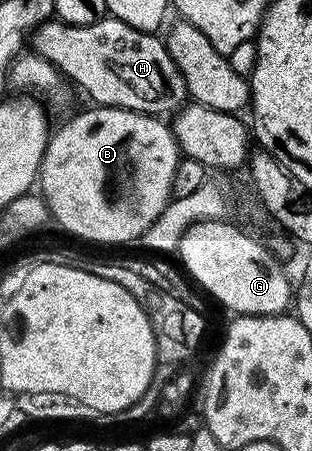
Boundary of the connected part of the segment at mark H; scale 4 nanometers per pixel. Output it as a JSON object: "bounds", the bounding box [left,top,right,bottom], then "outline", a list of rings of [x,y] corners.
{"bounds":[31,17,187,117],"outline":[[[54,17],[38,24],[31,35],[31,47],[36,54],[54,63],[70,84],[78,83],[93,98],[92,102],[102,107],[122,107],[128,111],[142,111],[144,115],[161,117],[166,114],[164,111],[176,112],[187,102],[183,73],[179,73],[179,65],[171,61],[164,38],[135,29],[118,19],[106,17],[91,25],[71,25]]]}

